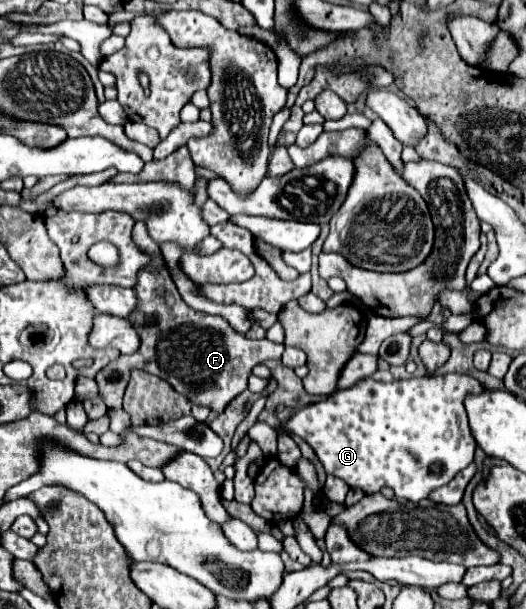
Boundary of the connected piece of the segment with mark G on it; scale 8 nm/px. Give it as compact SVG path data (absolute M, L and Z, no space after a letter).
M446 373L430 375L420 379L402 381L374 381L364 379L350 389L336 391L328 399L304 407L292 419L288 419L282 429L284 433L298 435L310 443L322 461L328 475L346 481L350 487L360 487L364 493L376 493L384 485L392 487L396 497L408 501L426 499L434 489L448 485L464 467L474 459L476 439L472 437L464 399L468 395L480 395L484 385L472 375Z

